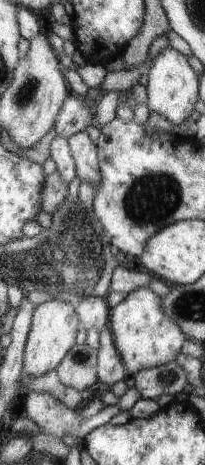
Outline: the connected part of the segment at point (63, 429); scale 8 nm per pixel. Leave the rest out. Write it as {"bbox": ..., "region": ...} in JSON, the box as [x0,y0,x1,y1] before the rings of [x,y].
{"bbox":[25,391,119,440],"region":[[[28,391],[25,399],[25,412],[45,434],[63,439],[71,434],[84,440],[95,428],[112,422],[119,413],[117,406],[108,406],[90,418],[79,418],[79,413],[67,408],[57,396],[51,392]]]}

